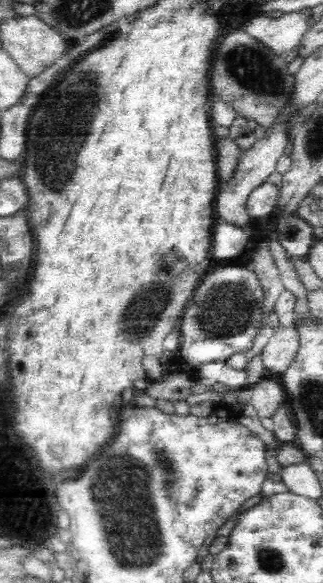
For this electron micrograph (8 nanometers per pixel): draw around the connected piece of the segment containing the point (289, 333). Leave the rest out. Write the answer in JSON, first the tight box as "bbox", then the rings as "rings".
{"bbox":[262,326,299,373],"rings":[[[279,326],[262,351],[263,367],[273,373],[283,373],[295,359],[299,344],[299,336],[294,326]]]}

